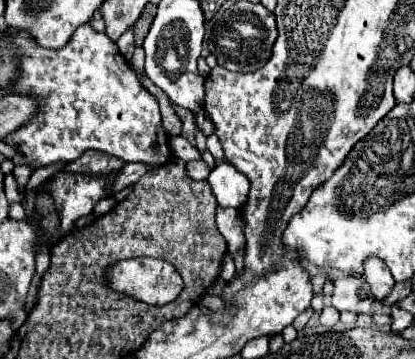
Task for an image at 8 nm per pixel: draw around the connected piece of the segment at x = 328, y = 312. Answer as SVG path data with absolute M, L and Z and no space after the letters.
M325 307L325 309L321 311L321 317L319 317L319 321L321 321L321 325L325 325L325 327L331 327L331 325L335 325L335 323L339 321L339 311L335 311L333 307Z

